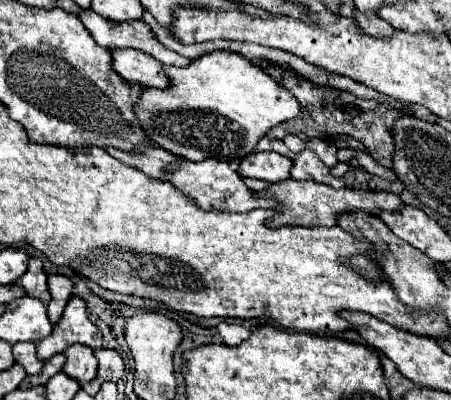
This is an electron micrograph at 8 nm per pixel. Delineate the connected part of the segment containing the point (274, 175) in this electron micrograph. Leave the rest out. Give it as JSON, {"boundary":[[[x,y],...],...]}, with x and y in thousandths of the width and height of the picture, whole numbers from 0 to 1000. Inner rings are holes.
{"boundary":[[[574,380],[574,385],[552,385],[534,400],[530,430],[552,445],[588,450],[588,455],[614,455],[614,450],[636,450],[645,445],[645,395],[623,390],[614,380]]]}

